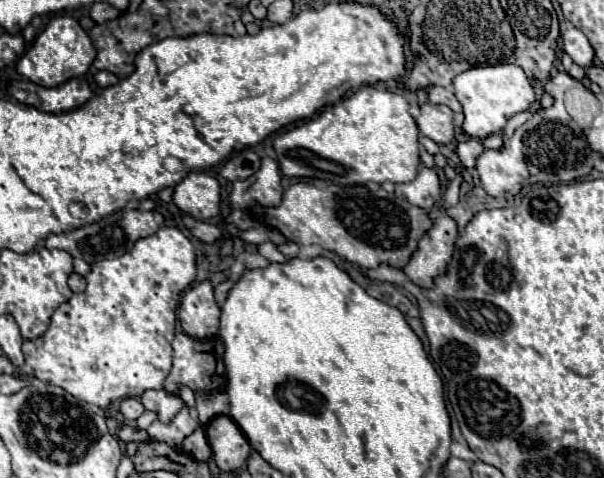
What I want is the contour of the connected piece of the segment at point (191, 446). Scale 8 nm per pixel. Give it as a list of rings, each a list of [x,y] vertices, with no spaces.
[[[195,430],[191,436],[187,436],[185,452],[189,452],[195,460],[209,460],[211,450],[207,446],[207,438],[205,438],[203,430]]]

